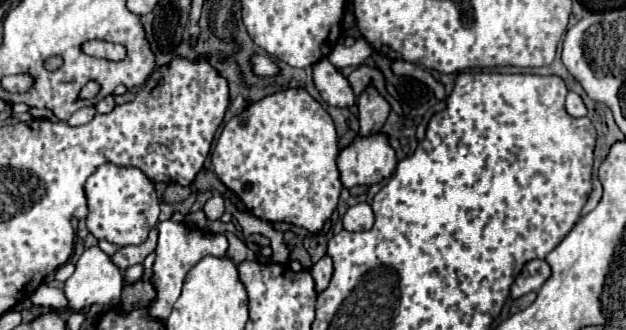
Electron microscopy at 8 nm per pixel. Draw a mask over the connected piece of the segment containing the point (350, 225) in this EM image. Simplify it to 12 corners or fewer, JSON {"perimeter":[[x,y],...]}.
{"perimeter":[[371,205],[349,207],[343,217],[347,231],[369,231],[373,227]]}

